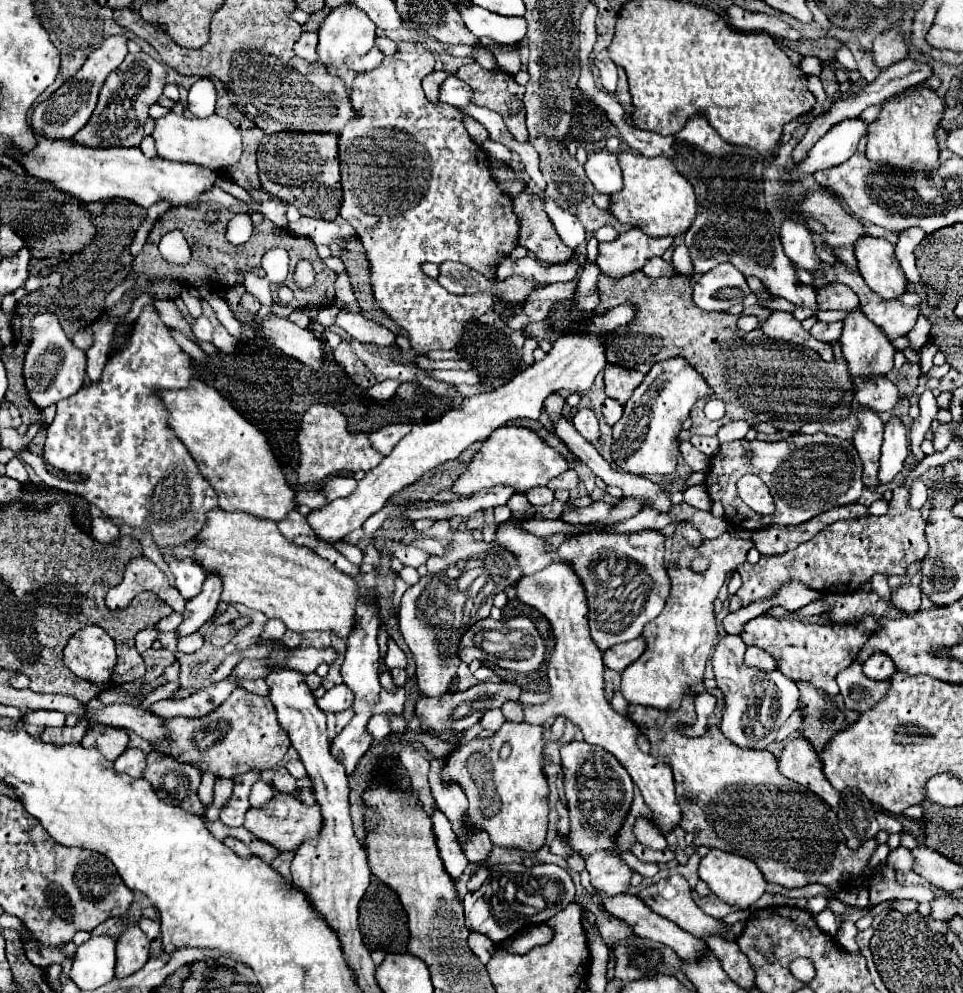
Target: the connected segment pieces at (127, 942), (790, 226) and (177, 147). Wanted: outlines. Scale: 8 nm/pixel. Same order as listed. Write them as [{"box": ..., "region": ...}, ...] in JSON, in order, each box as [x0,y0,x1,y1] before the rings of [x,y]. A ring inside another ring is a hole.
[{"box":[116,925,150,977],"region":[[[128,925],[116,941],[116,977],[128,977],[150,959],[150,941],[138,925]]]},{"box":[780,219,820,271],"region":[[[786,219],[780,225],[780,241],[784,247],[786,257],[806,269],[806,271],[816,271],[820,265],[820,259],[814,251],[814,243],[812,243],[812,233],[808,231],[808,227],[804,223],[798,223],[794,219]]]},{"box":[152,111,242,171],"region":[[[170,111],[164,117],[154,119],[152,139],[156,143],[156,151],[162,159],[206,165],[212,171],[220,171],[220,169],[236,163],[242,155],[242,139],[238,135],[238,129],[230,121],[226,121],[218,115],[198,119],[198,117],[174,115]]]}]

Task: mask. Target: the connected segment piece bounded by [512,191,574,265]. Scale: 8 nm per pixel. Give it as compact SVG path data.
M522 191L514 201L514 213L520 221L520 245L526 247L542 263L556 265L572 257L572 249L562 243L552 221L542 209L542 199L534 193Z

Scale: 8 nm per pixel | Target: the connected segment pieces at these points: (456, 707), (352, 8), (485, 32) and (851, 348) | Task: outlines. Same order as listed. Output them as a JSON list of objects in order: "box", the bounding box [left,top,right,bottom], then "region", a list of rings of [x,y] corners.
[{"box":[416,681,522,735],"region":[[[482,681],[478,685],[474,685],[468,691],[462,693],[446,693],[442,697],[422,697],[416,703],[416,719],[422,727],[430,727],[434,731],[434,735],[442,729],[456,729],[456,731],[464,731],[470,725],[478,723],[482,719],[482,715],[490,709],[500,709],[506,701],[518,701],[522,693],[522,687],[516,683],[492,683],[492,681]]]},{"box":[318,3,376,65],"region":[[[346,3],[346,5],[340,5],[340,7],[334,7],[328,17],[322,21],[320,29],[318,29],[318,37],[320,37],[320,43],[318,43],[318,55],[320,55],[320,63],[328,65],[340,65],[344,63],[344,59],[348,55],[364,55],[368,53],[372,47],[374,47],[374,39],[376,39],[376,33],[374,33],[374,23],[372,19],[362,11],[358,9],[356,5],[352,3]]]},{"box":[456,5,526,43],"region":[[[456,5],[462,15],[466,27],[476,37],[492,37],[498,43],[520,43],[526,35],[526,19],[524,17],[504,17],[492,11],[486,11],[478,5]]]},{"box":[840,309,892,383],"region":[[[860,309],[844,319],[840,345],[852,383],[854,379],[862,379],[862,375],[888,375],[892,371],[892,343],[872,321],[866,319],[866,315],[862,315]]]}]

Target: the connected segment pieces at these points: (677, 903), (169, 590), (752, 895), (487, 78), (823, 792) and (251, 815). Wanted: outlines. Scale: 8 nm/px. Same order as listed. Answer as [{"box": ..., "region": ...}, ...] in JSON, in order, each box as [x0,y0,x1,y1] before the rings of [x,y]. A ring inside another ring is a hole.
[{"box":[636,875,744,937],"region":[[[670,875],[670,877],[666,877],[666,879],[660,879],[658,883],[646,887],[646,889],[640,889],[636,895],[638,895],[638,899],[642,899],[650,909],[654,909],[654,913],[658,913],[658,915],[670,919],[672,923],[676,923],[678,927],[682,927],[686,933],[692,933],[692,935],[696,935],[696,937],[702,937],[702,935],[706,935],[706,933],[720,935],[722,931],[732,931],[732,933],[738,937],[738,935],[742,933],[742,929],[744,929],[744,923],[742,923],[742,921],[730,927],[730,925],[722,925],[722,923],[720,923],[718,919],[714,919],[714,917],[704,915],[702,909],[700,909],[700,907],[694,903],[694,899],[690,897],[690,885],[688,885],[688,881],[686,881],[682,875]]]},{"box":[106,555,186,613],"region":[[[144,555],[130,559],[130,563],[126,565],[126,571],[124,571],[124,581],[118,587],[108,591],[106,605],[112,611],[124,609],[130,603],[130,599],[140,591],[152,591],[164,603],[168,603],[174,611],[178,611],[178,613],[184,611],[186,601],[182,599],[178,589],[168,585],[166,575],[156,565],[152,565],[152,561]]]},{"box":[698,849,766,909],"region":[[[710,849],[698,867],[698,877],[710,887],[710,891],[726,901],[728,905],[734,905],[738,909],[748,909],[752,903],[756,903],[764,891],[766,891],[766,879],[762,879],[762,871],[758,871],[756,863],[750,859],[720,851],[720,849]]]},{"box":[458,63,526,143],"region":[[[470,63],[470,65],[464,65],[458,75],[458,79],[462,79],[470,89],[472,89],[472,97],[470,101],[474,105],[480,105],[480,107],[488,107],[496,113],[500,113],[508,125],[508,131],[514,135],[516,141],[524,143],[526,141],[526,125],[524,125],[524,103],[522,103],[522,95],[524,95],[524,87],[518,85],[514,81],[514,77],[506,71],[500,71],[500,69],[482,69],[478,63]]]},{"box":[778,737,840,807],"region":[[[798,737],[786,743],[782,755],[778,757],[778,769],[784,777],[804,785],[806,789],[822,797],[830,807],[834,807],[840,801],[840,793],[822,775],[822,763],[814,753],[814,747],[806,739]]]},{"box":[244,793,322,851],"region":[[[276,793],[274,799],[270,799],[270,803],[266,803],[266,807],[250,807],[246,811],[246,821],[244,827],[258,839],[262,839],[264,843],[270,843],[272,847],[276,847],[278,851],[296,851],[298,845],[304,839],[316,837],[322,829],[322,817],[318,811],[318,805],[304,805],[298,799],[294,799],[292,795],[284,795],[284,793]]]}]

